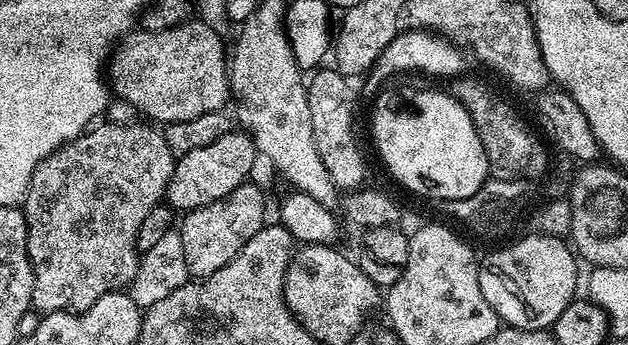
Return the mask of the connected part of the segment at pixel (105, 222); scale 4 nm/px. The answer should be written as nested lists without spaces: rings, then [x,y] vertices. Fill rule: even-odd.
[[[101,122],[101,127],[93,126],[77,139],[63,143],[34,169],[28,194],[22,200],[22,210],[28,226],[26,245],[34,273],[32,307],[40,313],[85,311],[98,297],[127,288],[140,268],[140,255],[136,250],[138,229],[149,213],[161,206],[166,173],[172,171],[174,164],[163,130],[143,122]]]

